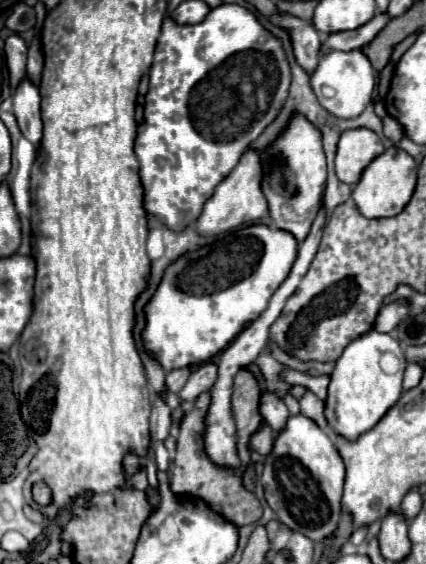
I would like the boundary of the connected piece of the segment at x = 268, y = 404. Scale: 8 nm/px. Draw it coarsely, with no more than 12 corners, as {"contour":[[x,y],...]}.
{"contour":[[266,391],[260,413],[274,433],[290,417],[284,399]]}

